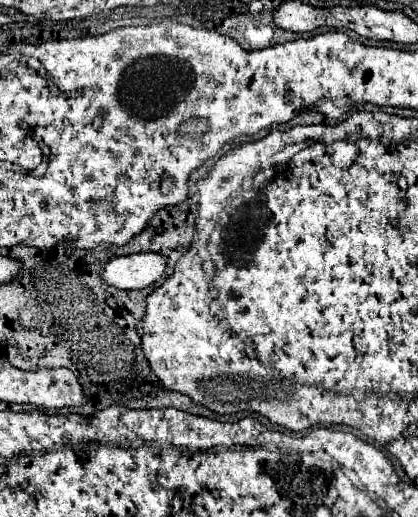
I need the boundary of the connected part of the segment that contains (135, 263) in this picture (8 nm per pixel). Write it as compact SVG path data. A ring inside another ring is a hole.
M156 252L112 258L102 266L102 280L120 290L144 290L164 276L166 258Z

